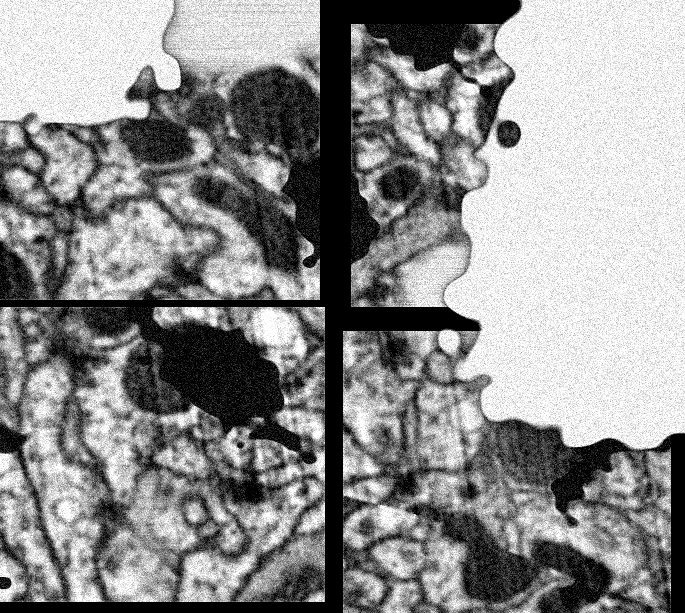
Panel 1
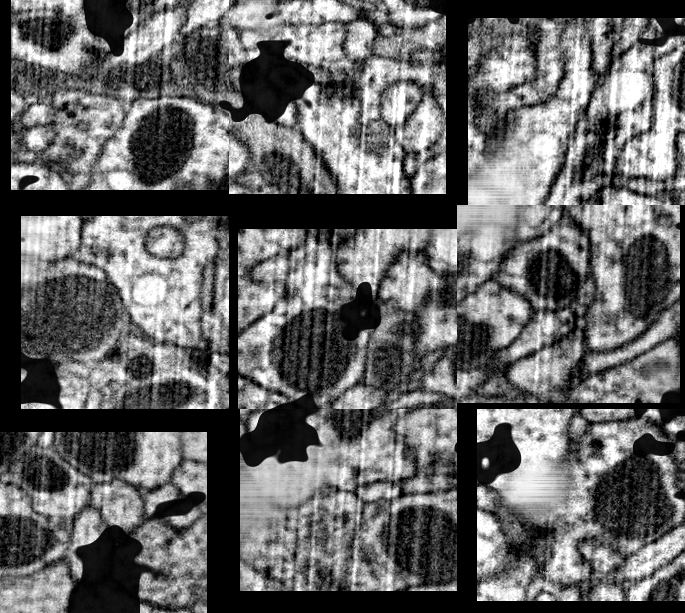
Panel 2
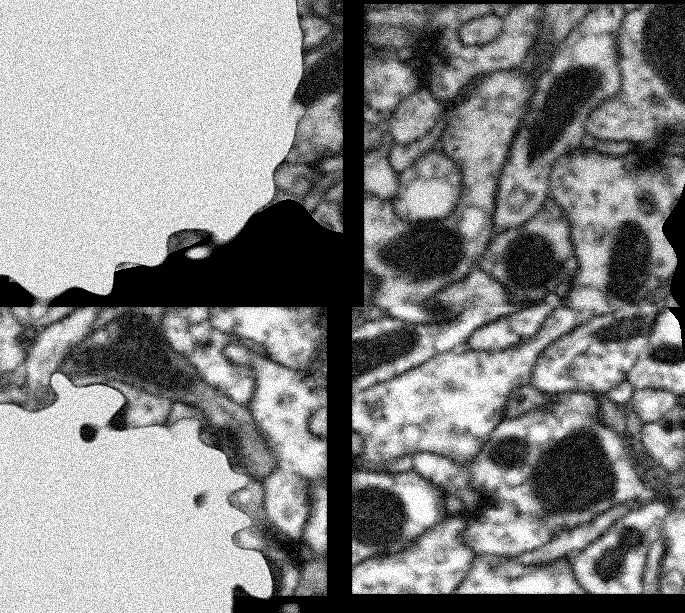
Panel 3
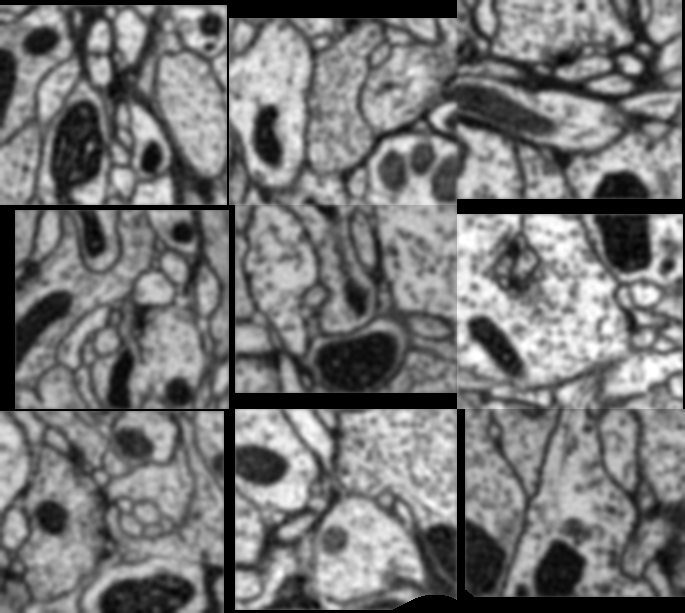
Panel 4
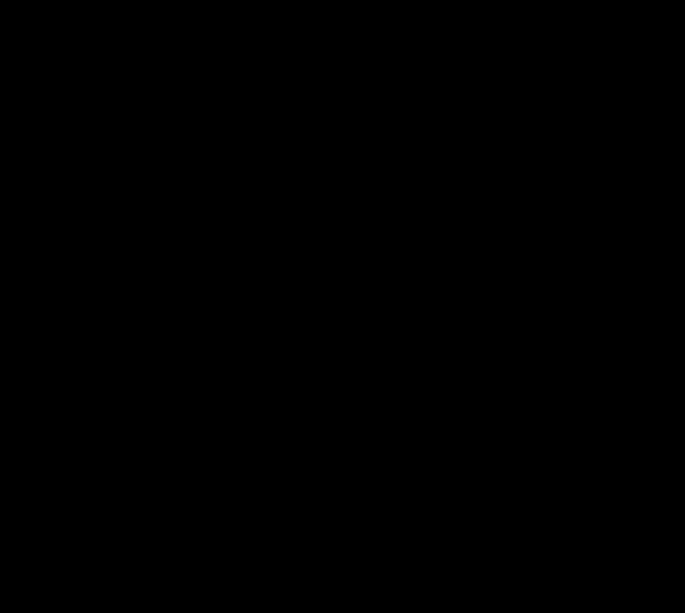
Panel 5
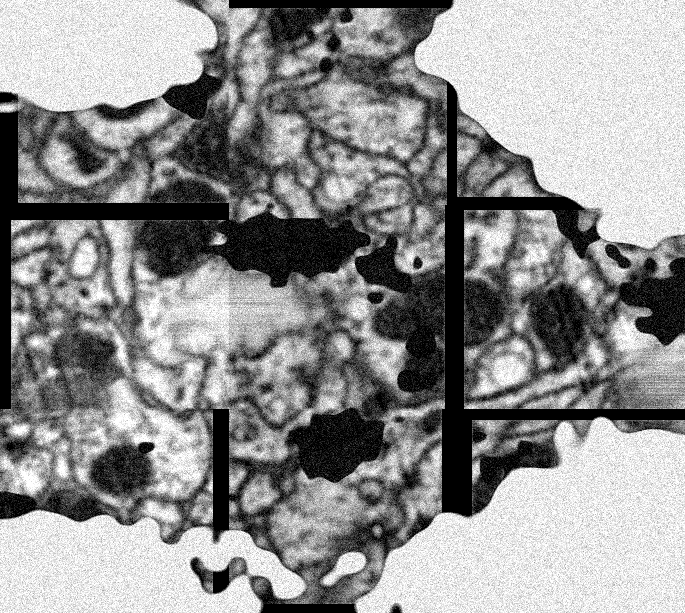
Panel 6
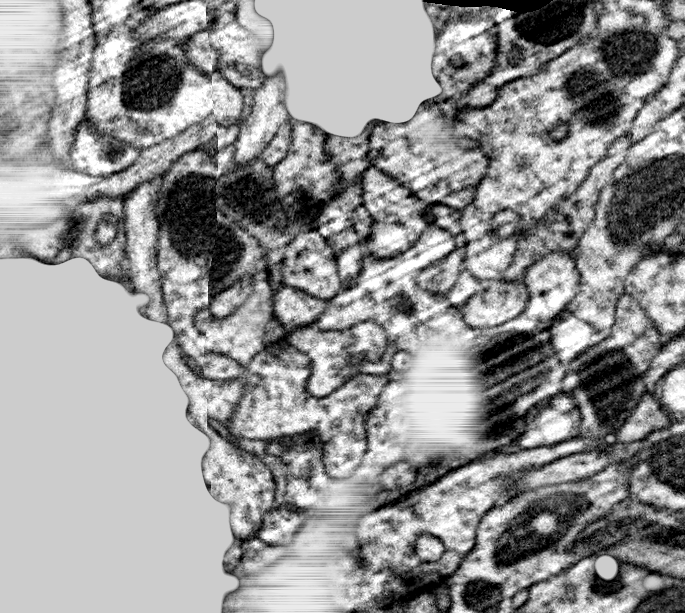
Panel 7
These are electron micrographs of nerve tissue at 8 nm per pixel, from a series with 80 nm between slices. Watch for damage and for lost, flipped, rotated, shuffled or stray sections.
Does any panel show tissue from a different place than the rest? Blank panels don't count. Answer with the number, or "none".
4

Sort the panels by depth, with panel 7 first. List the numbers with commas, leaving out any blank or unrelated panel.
7, 6, 3, 2, 1

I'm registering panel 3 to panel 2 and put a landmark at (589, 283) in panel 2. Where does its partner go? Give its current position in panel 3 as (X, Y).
(572, 267)

